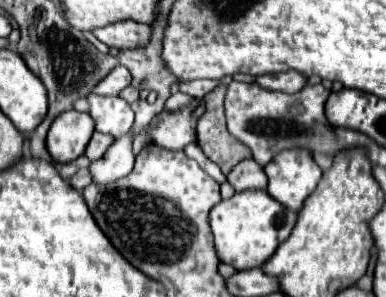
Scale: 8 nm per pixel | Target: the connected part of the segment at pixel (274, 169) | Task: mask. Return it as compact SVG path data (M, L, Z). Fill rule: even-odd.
M283 150L279 152L279 156L275 156L275 160L271 160L271 164L265 166L265 174L269 178L269 186L267 186L267 192L277 200L281 202L285 208L289 208L291 212L299 212L305 198L315 190L315 186L319 184L321 176L323 176L323 170L317 166L317 162L313 160L311 152L307 150Z

